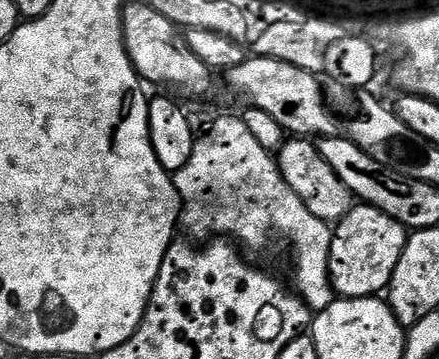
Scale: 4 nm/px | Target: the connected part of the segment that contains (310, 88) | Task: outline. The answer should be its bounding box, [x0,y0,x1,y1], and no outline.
[227,55,338,139]

